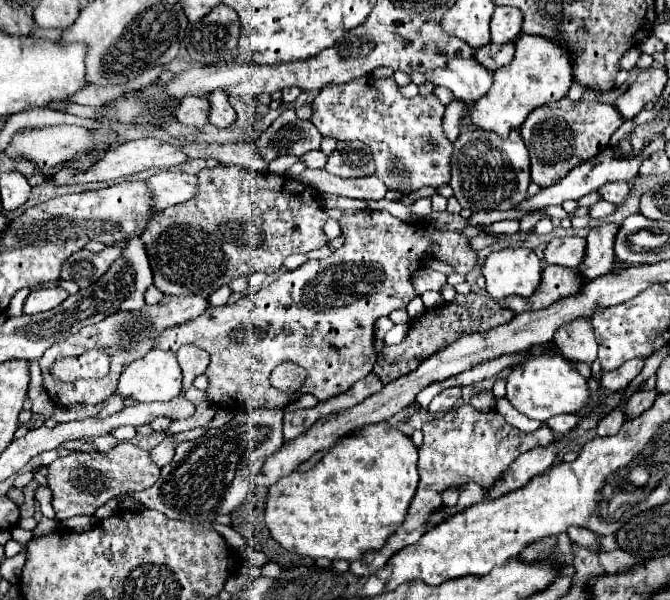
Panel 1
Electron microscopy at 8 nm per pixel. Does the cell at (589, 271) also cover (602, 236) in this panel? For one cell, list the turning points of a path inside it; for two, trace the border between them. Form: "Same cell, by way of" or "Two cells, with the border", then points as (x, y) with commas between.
Same cell, by way of (591, 271), (606, 259)

